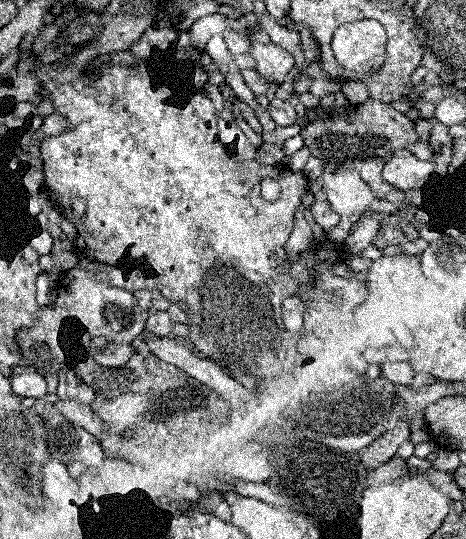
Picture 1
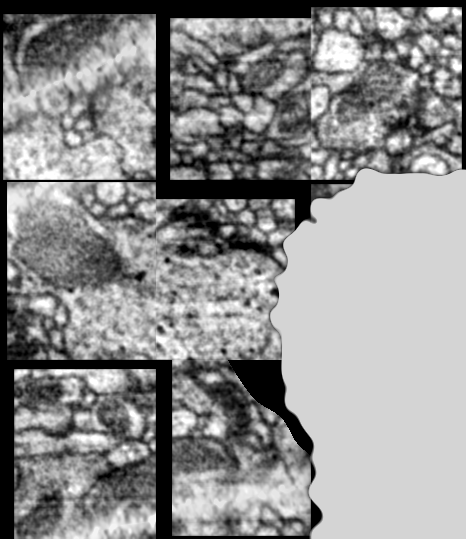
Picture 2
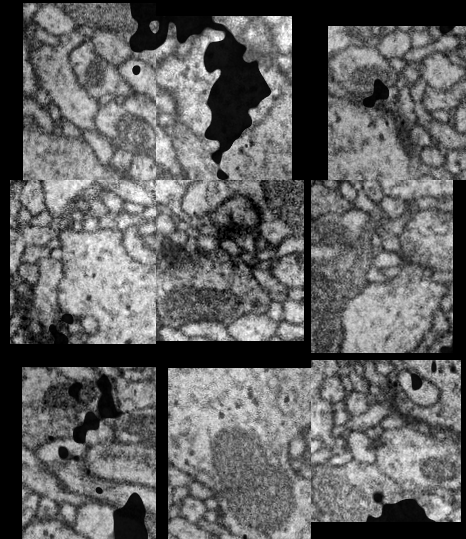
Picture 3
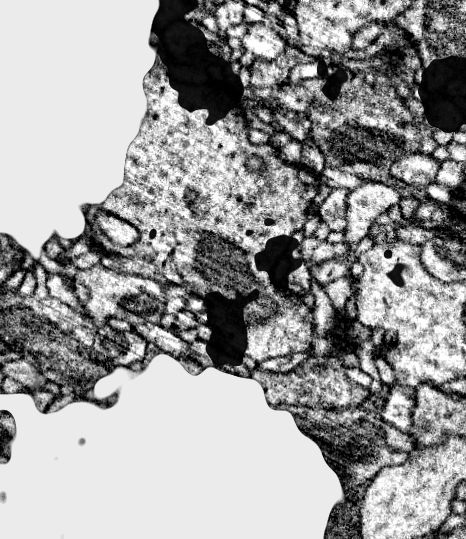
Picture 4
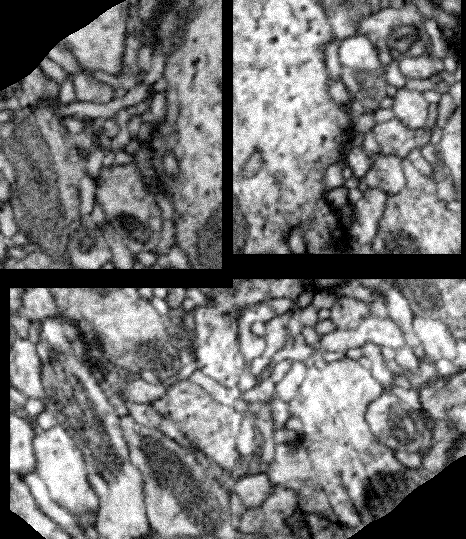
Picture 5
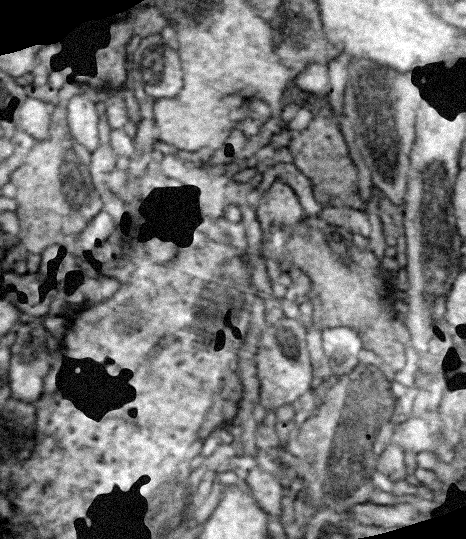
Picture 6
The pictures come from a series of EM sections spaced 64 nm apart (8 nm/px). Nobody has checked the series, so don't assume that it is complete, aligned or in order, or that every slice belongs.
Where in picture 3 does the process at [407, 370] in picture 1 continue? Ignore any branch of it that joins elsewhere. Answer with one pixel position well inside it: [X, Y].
[372, 189]

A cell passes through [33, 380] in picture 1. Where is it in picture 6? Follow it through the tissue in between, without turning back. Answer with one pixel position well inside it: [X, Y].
[391, 461]

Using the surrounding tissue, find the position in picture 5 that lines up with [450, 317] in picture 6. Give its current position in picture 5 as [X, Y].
[28, 348]

